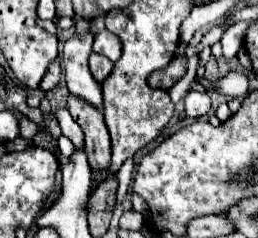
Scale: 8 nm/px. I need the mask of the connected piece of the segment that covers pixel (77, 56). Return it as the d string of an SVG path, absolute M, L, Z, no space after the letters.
M74 32L62 48L62 68L68 92L78 96L96 110L102 110L102 86L94 80L88 68L88 56L92 54L92 40L94 34L78 34Z

